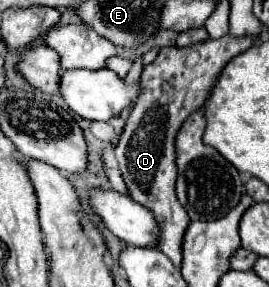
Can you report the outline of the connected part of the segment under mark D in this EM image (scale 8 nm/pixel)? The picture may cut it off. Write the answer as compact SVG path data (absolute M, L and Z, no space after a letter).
M224 36L218 40L206 40L190 48L162 48L152 64L142 72L144 92L136 102L124 132L114 148L116 160L122 170L122 178L130 188L132 200L150 208L162 228L158 248L180 268L180 240L190 218L176 198L176 134L182 122L196 112L210 96L220 72L240 52L252 46L252 38Z

